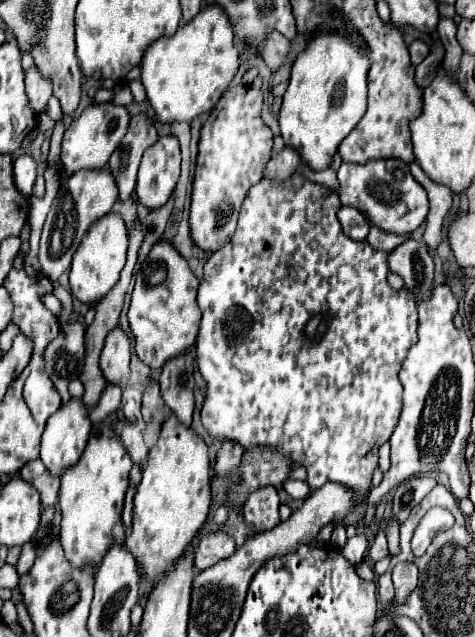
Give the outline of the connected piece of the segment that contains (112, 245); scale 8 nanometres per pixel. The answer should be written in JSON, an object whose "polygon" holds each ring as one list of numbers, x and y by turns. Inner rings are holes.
{"polygon":[[109,213,103,219,99,219,99,223,93,223,91,231,87,231,83,243,73,255,69,271,71,293,83,303,99,301,119,281,119,273,125,265,125,253,127,253,127,227,119,213]]}

